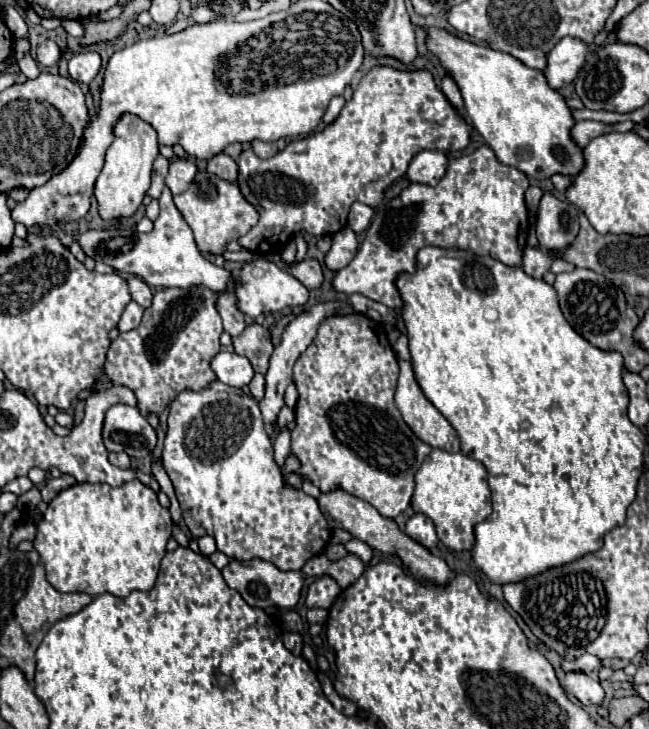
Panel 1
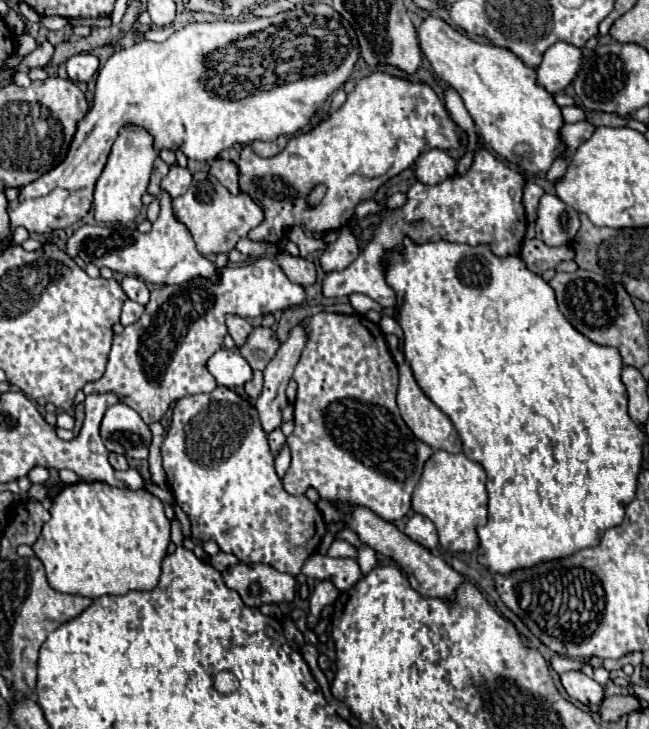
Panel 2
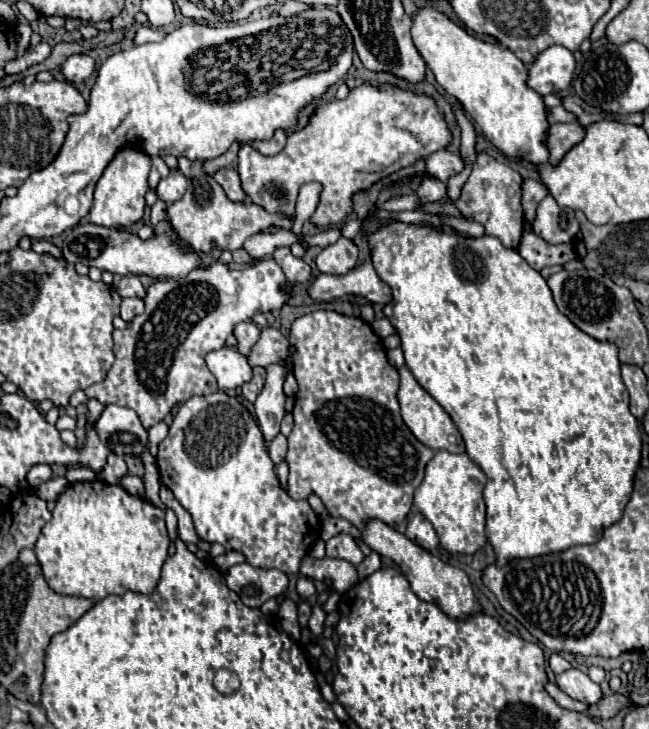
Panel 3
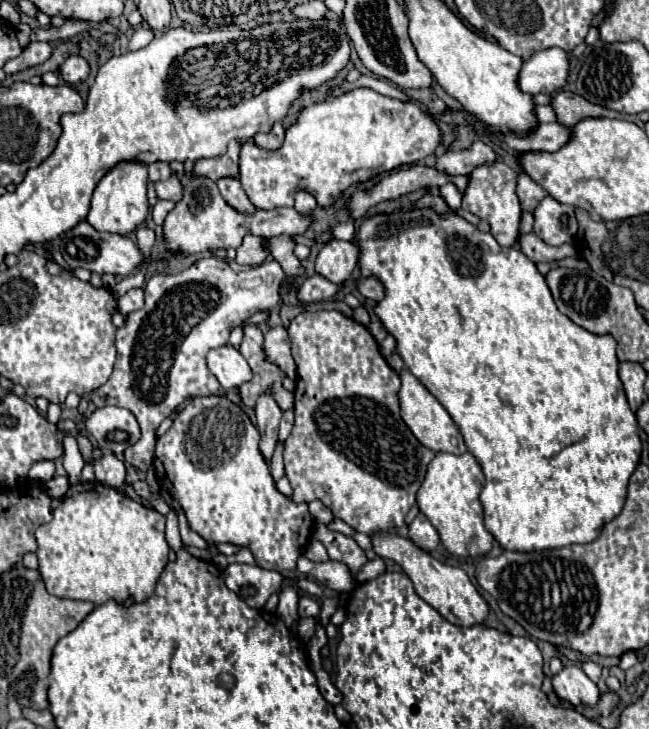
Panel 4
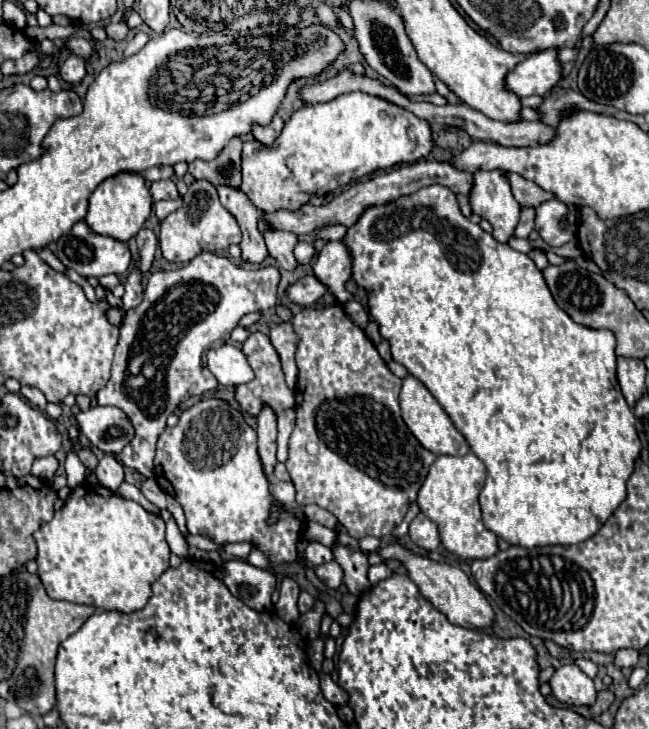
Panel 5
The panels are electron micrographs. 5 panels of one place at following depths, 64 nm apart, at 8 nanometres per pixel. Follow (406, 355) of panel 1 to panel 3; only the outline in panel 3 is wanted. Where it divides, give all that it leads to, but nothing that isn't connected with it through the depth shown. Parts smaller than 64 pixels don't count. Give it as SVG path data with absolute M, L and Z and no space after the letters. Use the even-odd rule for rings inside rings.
M386 317L375 319L371 323L371 326L382 339L390 334L396 333L396 329L390 324L390 321Z

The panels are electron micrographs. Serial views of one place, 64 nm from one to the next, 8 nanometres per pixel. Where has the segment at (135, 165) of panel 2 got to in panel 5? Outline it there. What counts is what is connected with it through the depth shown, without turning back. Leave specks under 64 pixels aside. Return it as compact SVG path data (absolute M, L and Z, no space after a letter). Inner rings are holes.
M118 174L104 180L90 196L90 206L86 214L86 224L100 236L112 236L116 240L128 242L144 226L152 212L152 196L144 184L142 174Z

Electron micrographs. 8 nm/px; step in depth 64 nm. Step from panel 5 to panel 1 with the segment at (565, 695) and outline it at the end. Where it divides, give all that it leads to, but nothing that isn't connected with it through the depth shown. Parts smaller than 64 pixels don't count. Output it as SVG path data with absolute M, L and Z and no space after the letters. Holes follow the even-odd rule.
M568 672L564 676L566 690L580 700L580 704L590 706L590 704L602 704L604 700L604 690L598 680L590 678L584 672Z

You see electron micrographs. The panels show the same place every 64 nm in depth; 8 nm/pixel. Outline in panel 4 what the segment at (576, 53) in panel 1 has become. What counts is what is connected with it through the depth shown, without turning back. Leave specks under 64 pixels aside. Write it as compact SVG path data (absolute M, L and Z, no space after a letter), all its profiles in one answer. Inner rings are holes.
M562 48L534 52L520 70L518 84L528 94L554 94L564 86L568 76L568 56Z

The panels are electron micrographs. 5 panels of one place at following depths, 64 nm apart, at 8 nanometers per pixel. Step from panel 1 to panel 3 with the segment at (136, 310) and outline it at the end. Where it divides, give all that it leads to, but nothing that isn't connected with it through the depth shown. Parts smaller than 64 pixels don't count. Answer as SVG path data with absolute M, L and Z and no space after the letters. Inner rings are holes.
M122 298L122 304L120 304L122 320L130 322L140 312L144 312L144 300L142 298Z

